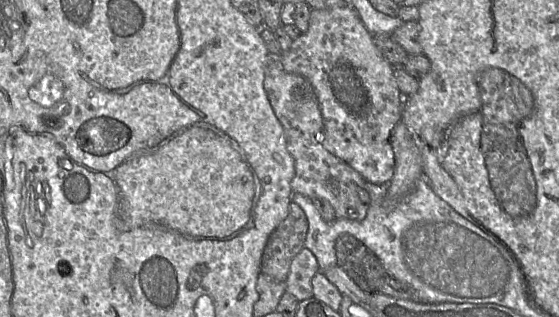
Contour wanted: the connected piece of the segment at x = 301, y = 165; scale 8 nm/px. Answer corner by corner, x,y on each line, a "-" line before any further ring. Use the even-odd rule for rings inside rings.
271,57
266,68
264,89
283,127
286,148
295,161
292,192
303,194
310,199
326,200
334,209
336,218
364,219
371,201
367,181
321,143
323,118
312,84
299,74
285,71
279,58

